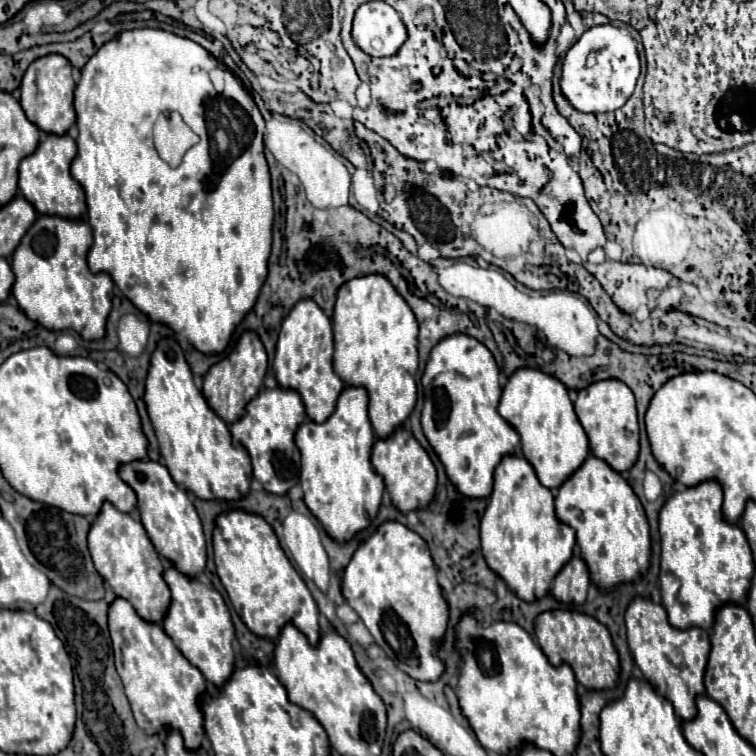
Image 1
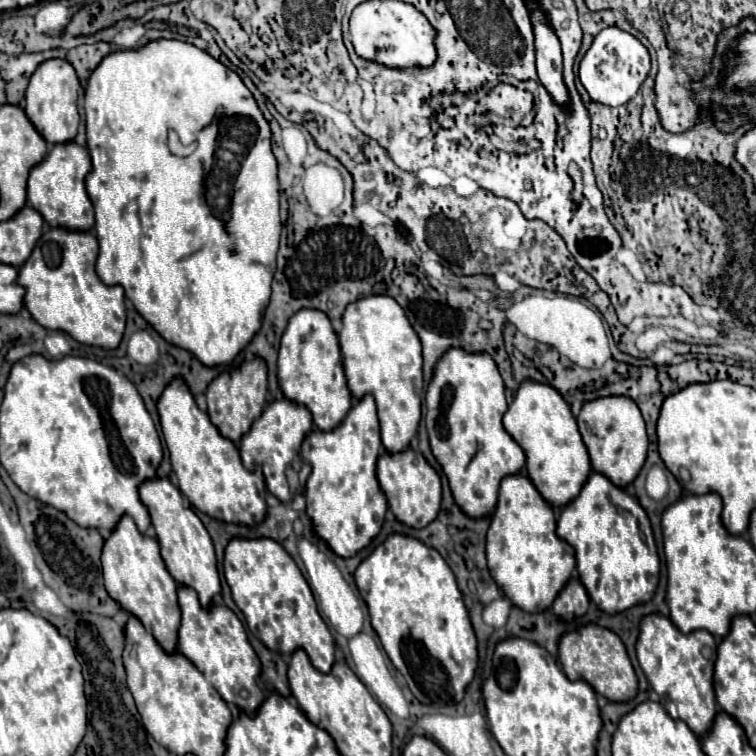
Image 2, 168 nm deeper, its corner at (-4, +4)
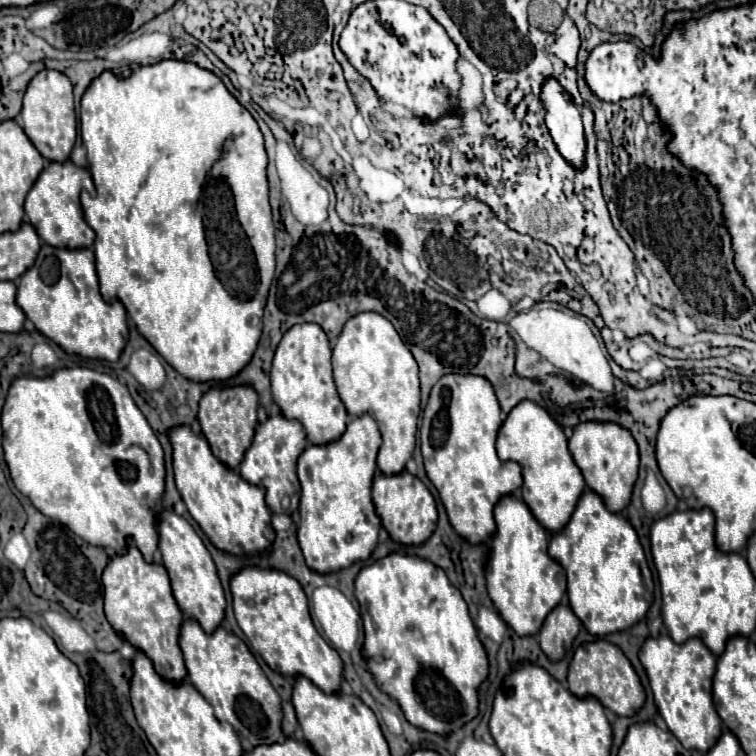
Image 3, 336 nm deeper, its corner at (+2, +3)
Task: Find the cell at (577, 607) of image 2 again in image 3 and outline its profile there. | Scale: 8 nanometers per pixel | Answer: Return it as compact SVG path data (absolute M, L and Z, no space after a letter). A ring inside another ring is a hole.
M559 605L549 613L539 633L541 651L547 655L549 661L561 661L565 657L565 653L573 645L573 639L579 633L579 627L579 619L565 605Z

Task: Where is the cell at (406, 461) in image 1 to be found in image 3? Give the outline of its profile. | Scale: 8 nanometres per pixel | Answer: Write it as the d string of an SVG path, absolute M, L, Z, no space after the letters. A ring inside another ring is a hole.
M377 471L373 479L373 503L389 537L401 545L421 545L435 531L435 525L437 525L435 499L429 493L429 489L407 471L391 477Z

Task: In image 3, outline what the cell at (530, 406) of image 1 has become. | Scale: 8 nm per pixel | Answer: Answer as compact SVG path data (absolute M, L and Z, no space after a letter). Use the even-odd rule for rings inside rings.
M521 401L505 419L497 435L497 453L499 457L507 457L521 465L523 487L521 497L525 505L531 509L533 517L549 531L557 533L565 523L569 523L569 515L577 505L585 489L583 475L575 465L569 449L567 437L563 429L549 417L549 413L533 401Z

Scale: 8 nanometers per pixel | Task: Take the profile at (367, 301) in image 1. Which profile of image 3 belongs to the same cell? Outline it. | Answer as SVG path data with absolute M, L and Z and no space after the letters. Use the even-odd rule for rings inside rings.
M361 313L345 323L339 341L333 349L333 377L337 385L337 393L351 417L371 415L381 431L383 445L379 449L377 467L383 475L399 475L405 469L405 463L413 457L415 439L417 439L417 423L419 423L419 375L417 363L411 351L405 347L393 325L377 315L377 313Z

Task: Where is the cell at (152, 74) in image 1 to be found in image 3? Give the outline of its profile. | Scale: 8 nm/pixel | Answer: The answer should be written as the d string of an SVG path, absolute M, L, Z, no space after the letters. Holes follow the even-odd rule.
M167 59L157 65L145 65L131 73L127 79L117 79L111 71L99 75L85 91L81 99L81 139L87 149L89 171L95 181L97 197L81 195L81 205L85 221L95 231L95 265L101 285L101 295L107 303L121 301L129 317L135 321L139 333L153 345L153 349L183 377L203 383L203 381L225 381L235 377L253 357L261 329L263 329L263 309L267 303L267 293L275 275L275 227L271 219L269 187L267 187L267 153L263 147L263 135L251 113L227 91L223 81L197 67L195 63Z

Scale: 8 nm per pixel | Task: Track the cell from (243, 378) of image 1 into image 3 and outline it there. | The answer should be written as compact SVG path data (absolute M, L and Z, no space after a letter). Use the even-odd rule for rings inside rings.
M215 387L209 389L199 403L197 419L201 425L201 433L207 439L213 455L229 469L237 469L243 461L245 451L251 447L257 425L257 405L257 393L251 387Z

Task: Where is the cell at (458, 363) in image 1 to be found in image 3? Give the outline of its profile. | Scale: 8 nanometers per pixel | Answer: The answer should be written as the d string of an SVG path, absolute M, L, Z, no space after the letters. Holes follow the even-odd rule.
M475 375L441 377L429 395L429 401L425 405L423 419L421 419L419 443L421 443L427 477L439 491L439 497L445 505L451 527L471 545L485 543L487 539L495 535L497 531L495 519L493 519L495 503L507 495L513 495L523 485L521 467L515 461L501 463L501 459L497 457L495 439L497 439L499 427L501 427L501 409L499 409L495 391L487 379L475 377Z

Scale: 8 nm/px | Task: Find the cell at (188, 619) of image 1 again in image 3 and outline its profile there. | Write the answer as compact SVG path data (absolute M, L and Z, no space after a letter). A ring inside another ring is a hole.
M187 619L181 627L179 647L185 657L189 681L213 705L215 717L221 723L229 723L245 739L245 749L283 743L281 697L239 637L229 635L223 627L207 635L195 619Z

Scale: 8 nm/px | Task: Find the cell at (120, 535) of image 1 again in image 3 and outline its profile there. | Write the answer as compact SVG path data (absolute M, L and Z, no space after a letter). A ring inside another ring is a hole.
M127 541L127 545L129 551L125 555L115 555L103 571L105 617L119 637L129 641L135 649L143 651L153 661L155 671L165 681L181 683L187 677L183 653L179 649L183 613L173 599L169 575L163 565L147 563L131 541Z

